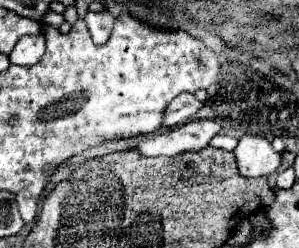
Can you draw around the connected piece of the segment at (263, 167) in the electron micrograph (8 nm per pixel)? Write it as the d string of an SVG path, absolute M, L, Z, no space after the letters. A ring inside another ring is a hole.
M242 136L234 154L238 160L240 174L248 178L272 174L280 166L280 158L282 158L282 154L278 154L272 148L270 140L262 136Z

